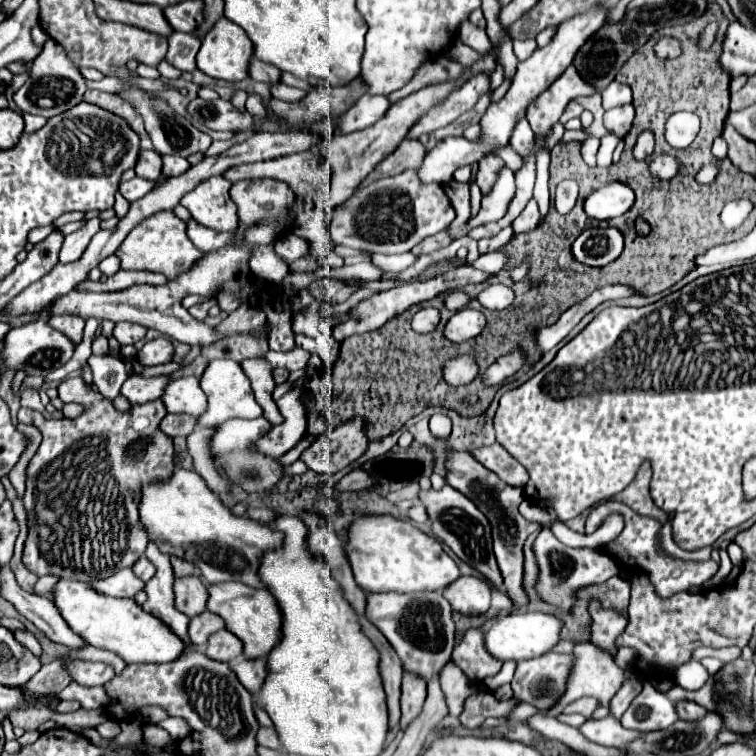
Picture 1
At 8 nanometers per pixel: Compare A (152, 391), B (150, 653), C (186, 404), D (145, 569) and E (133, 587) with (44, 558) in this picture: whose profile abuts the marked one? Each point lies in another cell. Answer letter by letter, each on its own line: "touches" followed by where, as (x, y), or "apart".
A: touches (145, 402)
B: touches (75, 580)
C: touches (164, 405)
D: touches (136, 560)
E: touches (111, 575)

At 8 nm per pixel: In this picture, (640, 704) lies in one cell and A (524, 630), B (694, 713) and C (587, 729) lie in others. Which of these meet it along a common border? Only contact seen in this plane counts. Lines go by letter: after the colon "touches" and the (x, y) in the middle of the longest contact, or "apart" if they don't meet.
A: apart
B: touches (676, 710)
C: touches (628, 728)

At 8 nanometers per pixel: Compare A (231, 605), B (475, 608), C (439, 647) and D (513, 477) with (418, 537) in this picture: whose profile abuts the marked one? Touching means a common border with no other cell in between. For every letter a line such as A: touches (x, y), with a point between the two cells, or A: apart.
A: apart
B: touches (450, 584)
C: touches (405, 593)
D: apart

